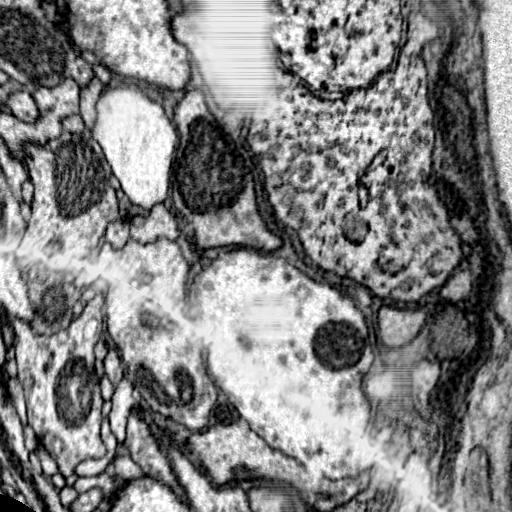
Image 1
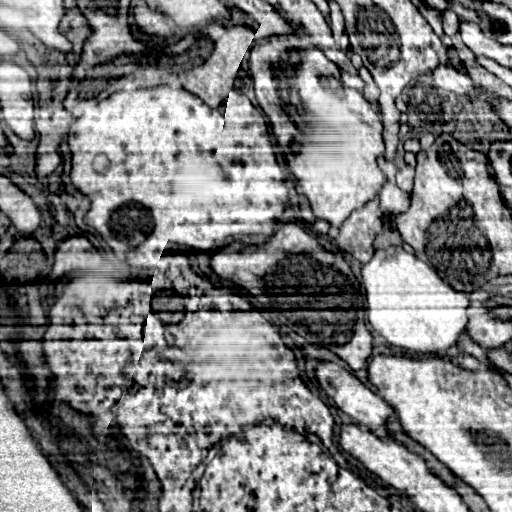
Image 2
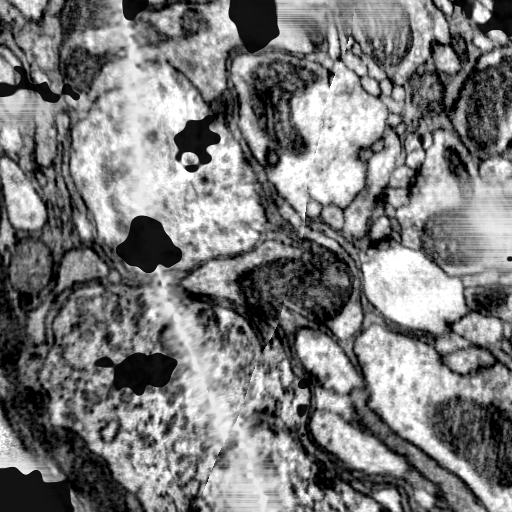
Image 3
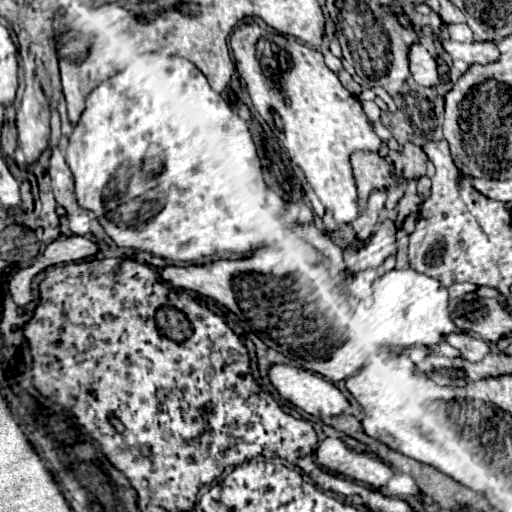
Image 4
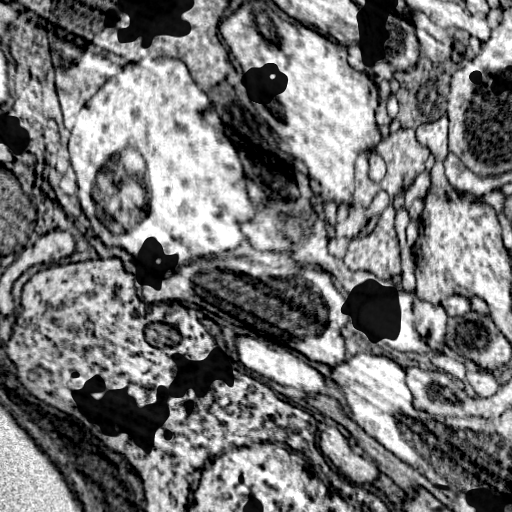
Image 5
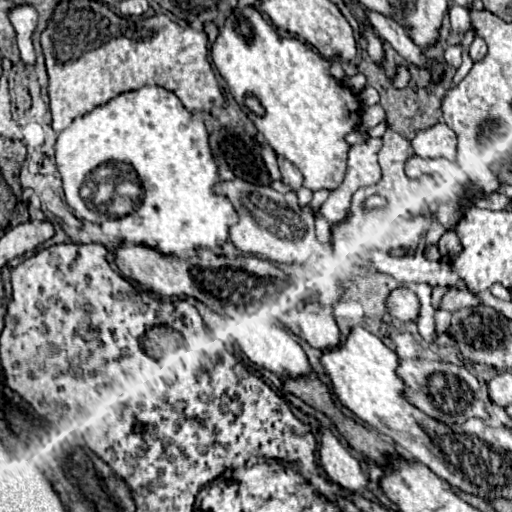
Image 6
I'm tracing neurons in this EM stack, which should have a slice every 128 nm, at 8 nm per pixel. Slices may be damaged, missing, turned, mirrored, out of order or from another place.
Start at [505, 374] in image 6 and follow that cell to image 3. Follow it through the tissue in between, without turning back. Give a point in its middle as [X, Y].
[481, 331]

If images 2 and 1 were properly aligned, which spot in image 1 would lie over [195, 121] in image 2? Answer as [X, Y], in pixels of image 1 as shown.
[266, 414]

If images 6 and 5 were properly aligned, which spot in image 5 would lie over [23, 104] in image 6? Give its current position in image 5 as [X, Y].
[33, 102]

